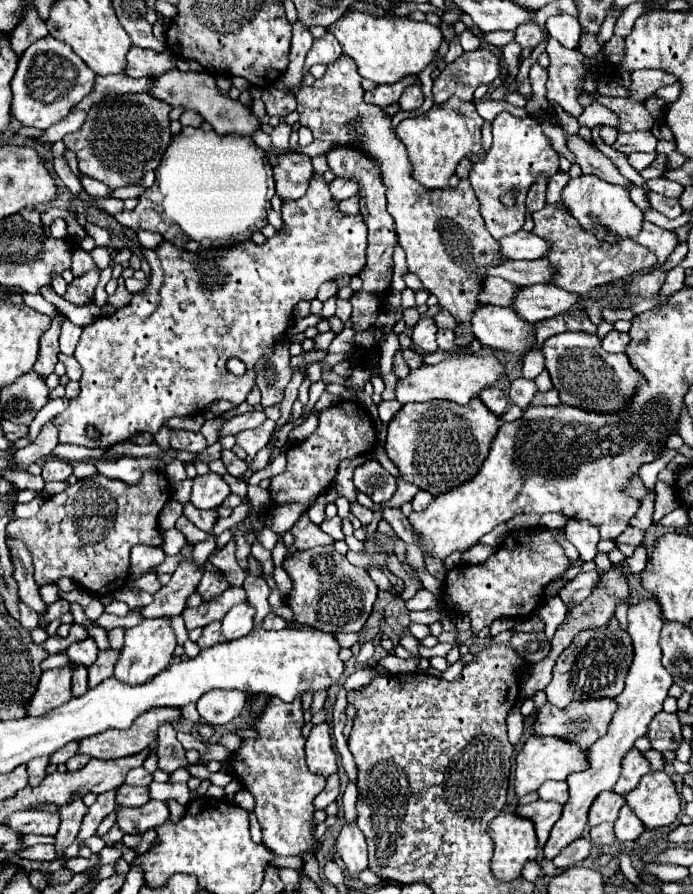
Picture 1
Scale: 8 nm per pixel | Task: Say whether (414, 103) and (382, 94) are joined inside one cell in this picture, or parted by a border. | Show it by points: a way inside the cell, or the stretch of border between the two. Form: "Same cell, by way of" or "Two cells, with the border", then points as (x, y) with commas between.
Two cells, with the border (399, 102), (399, 99), (401, 98), (403, 91), (407, 87), (410, 87), (413, 83), (419, 82)

